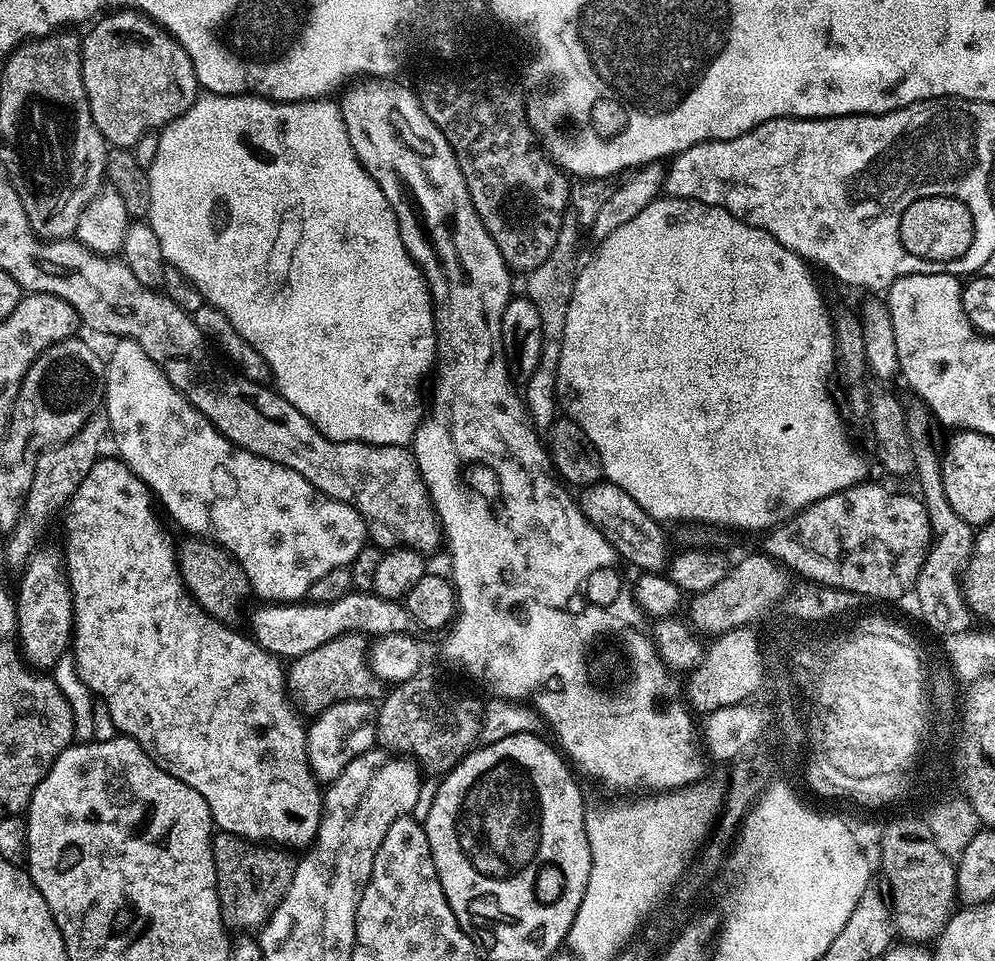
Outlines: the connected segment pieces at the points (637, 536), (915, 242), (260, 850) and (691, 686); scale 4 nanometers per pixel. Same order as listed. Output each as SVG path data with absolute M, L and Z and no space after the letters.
M607 482L591 484L583 489L578 496L578 510L584 519L592 523L592 527L600 531L606 542L616 552L621 561L629 560L634 567L640 568L641 573L659 573L670 559L668 544L664 541L664 532L661 521L655 520L622 486L614 486Z
M924 200L920 204L914 204L906 216L902 216L902 254L936 264L942 270L942 264L948 269L950 262L962 260L968 250L972 248L972 242L976 240L976 216L972 212L966 212L958 202L952 200Z
M221 831L213 835L212 853L224 927L229 930L259 929L276 909L276 903L286 894L296 873L297 857L283 847L243 840L240 836L231 836L229 832Z
M748 626L724 632L721 636L715 637L711 643L712 645L710 643L707 645L700 663L686 676L686 680L688 680L687 703L695 711L697 708L700 714L707 714L719 708L731 707L734 703L742 702L744 693L751 692L752 688L756 686L757 680L760 679L760 664L757 663L756 646L753 644L753 635Z

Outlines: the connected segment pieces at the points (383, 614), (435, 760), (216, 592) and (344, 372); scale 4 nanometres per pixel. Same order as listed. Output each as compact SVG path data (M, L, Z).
M347 592L338 602L314 604L311 602L276 602L271 606L260 606L251 613L251 635L277 658L295 658L318 650L326 642L339 636L359 634L365 638L385 636L391 632L413 631L414 625L410 614L399 600L387 600L375 592Z
M417 674L411 680L403 680L379 701L376 738L389 753L403 754L425 773L428 771L435 778L443 778L477 747L484 704L468 692L459 692L424 675Z
M184 539L188 540L179 541L176 562L180 566L180 573L188 593L200 603L202 610L222 621L227 628L243 629L250 616L248 599L253 599L254 593L242 566L226 549L213 544L210 540Z
M200 94L197 95L196 101L190 106L190 110L186 110L186 114L182 114L179 118L172 121L171 124L164 125L159 133L159 137L158 154L154 154L154 162L146 169L148 181L150 182L150 210L146 220L147 223L152 225L154 234L158 234L158 242L162 246L162 254L165 261L171 267L179 270L203 294L207 303L213 304L218 310L222 310L222 314L226 314L226 318L230 318L234 330L238 330L238 334L242 334L242 338L246 338L246 342L250 342L250 346L254 346L254 350L258 350L258 354L262 354L262 358L266 358L266 362L272 371L272 380L280 395L286 397L326 439L335 441L361 440L363 444L411 445L415 441L416 431L420 429L420 425L426 415L425 405L420 405L420 383L423 382L424 375L428 371L428 375L433 371L434 365L438 360L438 353L436 351L436 317L432 306L432 296L428 292L428 283L424 281L423 272L412 261L412 255L408 253L407 246L402 242L400 227L396 221L394 210L386 198L386 194L382 194L378 182L374 182L374 178L370 178L368 169L362 167L360 159L354 154L352 143L346 134L344 113L341 105L337 101L335 104L332 98L286 102L285 100L274 100L255 94L245 94L243 96Z

